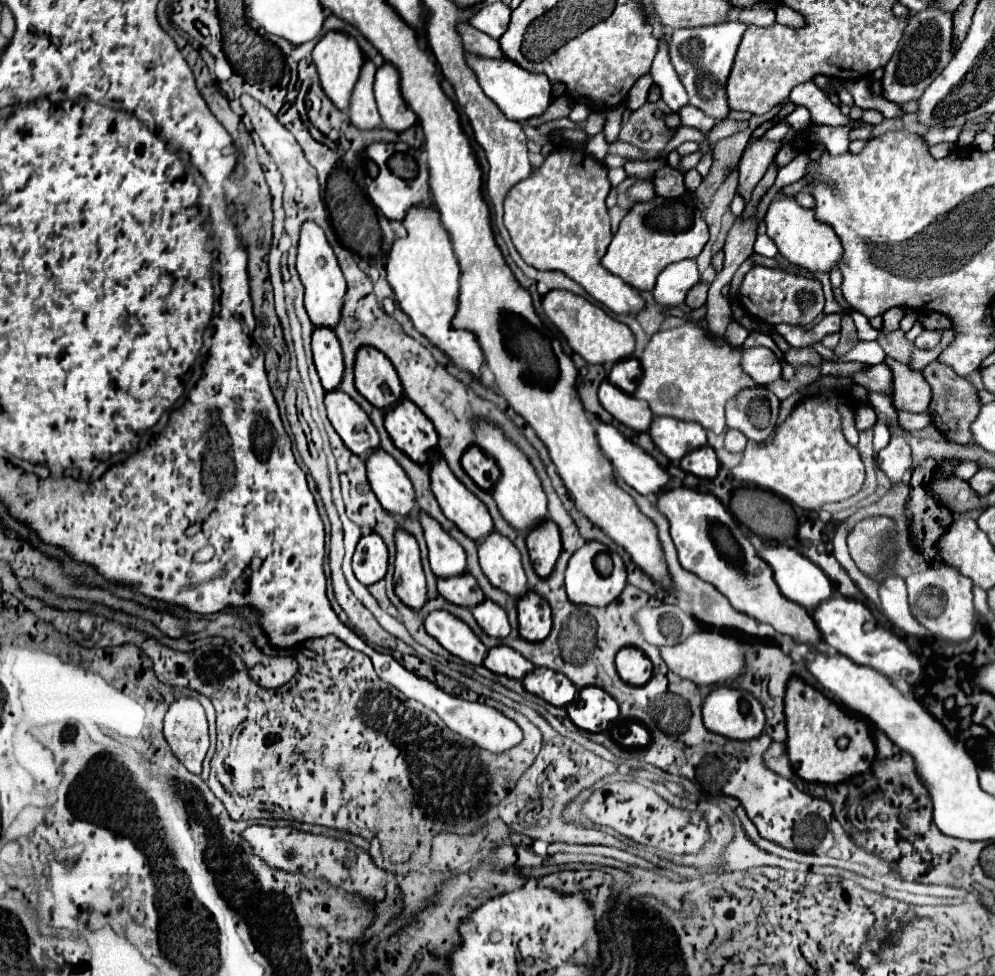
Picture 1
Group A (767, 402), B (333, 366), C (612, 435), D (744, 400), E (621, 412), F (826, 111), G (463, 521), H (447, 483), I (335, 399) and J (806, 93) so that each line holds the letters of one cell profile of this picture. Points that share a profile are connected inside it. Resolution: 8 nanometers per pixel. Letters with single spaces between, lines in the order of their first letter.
A D
B
C
E
F J
G H
I

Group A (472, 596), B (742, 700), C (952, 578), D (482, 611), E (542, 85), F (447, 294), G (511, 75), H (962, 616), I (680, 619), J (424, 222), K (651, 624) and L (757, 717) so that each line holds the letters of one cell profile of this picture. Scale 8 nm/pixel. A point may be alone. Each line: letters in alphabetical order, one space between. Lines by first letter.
A
B L
C H
D
E G
F J
I K

